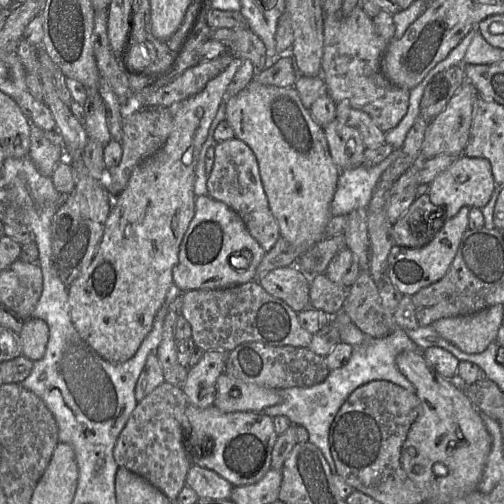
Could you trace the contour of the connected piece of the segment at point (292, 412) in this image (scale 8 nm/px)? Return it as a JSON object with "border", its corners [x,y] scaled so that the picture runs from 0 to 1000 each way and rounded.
{"border":[[[786,651],[778,661],[760,671],[728,669],[718,683],[700,688],[700,698],[690,720],[673,732],[655,736],[649,750],[639,760],[615,768],[577,768],[558,772],[554,784],[560,788],[560,796],[554,802],[534,806],[522,812],[520,817],[504,819],[522,819],[540,829],[546,829],[548,825],[567,825],[581,843],[595,843],[607,849],[613,859],[611,877],[623,881],[637,895],[655,927],[659,942],[669,942],[651,875],[653,851],[667,821],[690,786],[704,772],[742,754],[764,754],[796,766],[813,778],[823,778],[819,762],[792,736],[786,724],[786,708],[802,696],[837,700],[837,694],[808,667],[806,657],[798,653]]]}

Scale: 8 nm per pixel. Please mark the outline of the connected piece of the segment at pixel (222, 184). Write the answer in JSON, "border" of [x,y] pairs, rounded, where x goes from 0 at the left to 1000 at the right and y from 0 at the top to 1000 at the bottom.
{"border":[[[462,274],[425,286],[427,315],[421,339],[411,353],[415,389],[448,405],[480,435],[498,468],[530,502],[558,470],[554,446],[540,425],[526,385],[510,313],[482,280]]]}

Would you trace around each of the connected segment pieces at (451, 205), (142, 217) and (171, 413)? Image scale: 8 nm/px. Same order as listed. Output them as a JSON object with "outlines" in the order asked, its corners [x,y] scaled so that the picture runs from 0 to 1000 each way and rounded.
{"outlines":[[[[923,308],[907,313],[895,329],[865,349],[851,365],[847,385],[855,401],[879,411],[885,433],[901,431],[917,411],[958,413],[972,399],[984,365],[970,317]]],[[[466,113],[397,185],[333,212],[341,230],[341,256],[331,278],[308,306],[264,337],[250,371],[220,395],[220,415],[192,500],[179,526],[135,569],[143,641],[157,665],[204,714],[244,720],[268,704],[345,562],[343,532],[353,520],[355,488],[387,419],[383,367],[395,306],[435,210],[446,198],[452,169],[480,119]]],[[[321,760],[272,800],[224,891],[234,927],[280,944],[347,996],[369,964],[369,944],[383,923],[373,899],[371,867],[361,845],[371,790],[359,770]]]]}

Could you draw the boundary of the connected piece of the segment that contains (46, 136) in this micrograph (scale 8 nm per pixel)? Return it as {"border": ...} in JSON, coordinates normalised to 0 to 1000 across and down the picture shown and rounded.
{"border":[[[60,246],[58,312],[75,339],[101,353],[121,317],[129,315],[125,278],[113,260],[91,260]]]}

